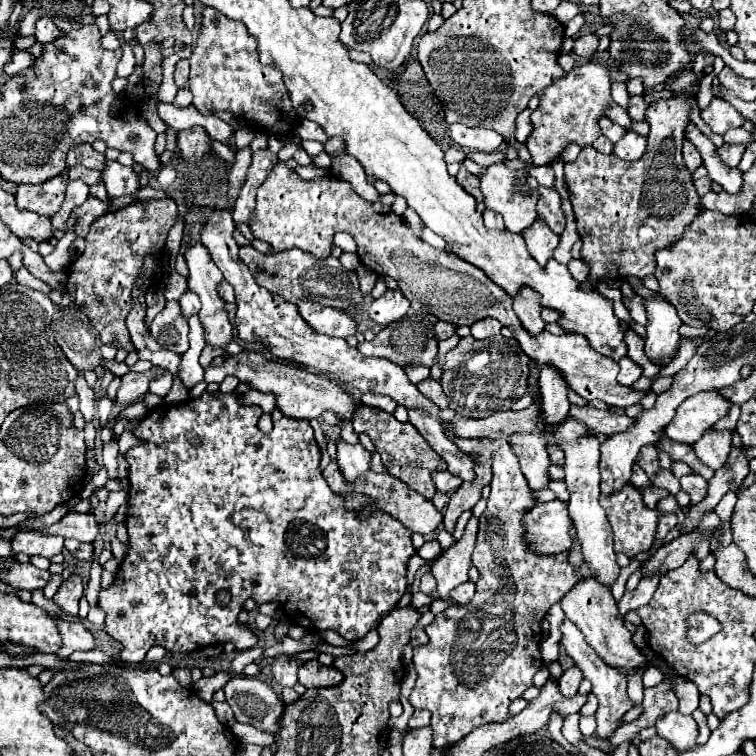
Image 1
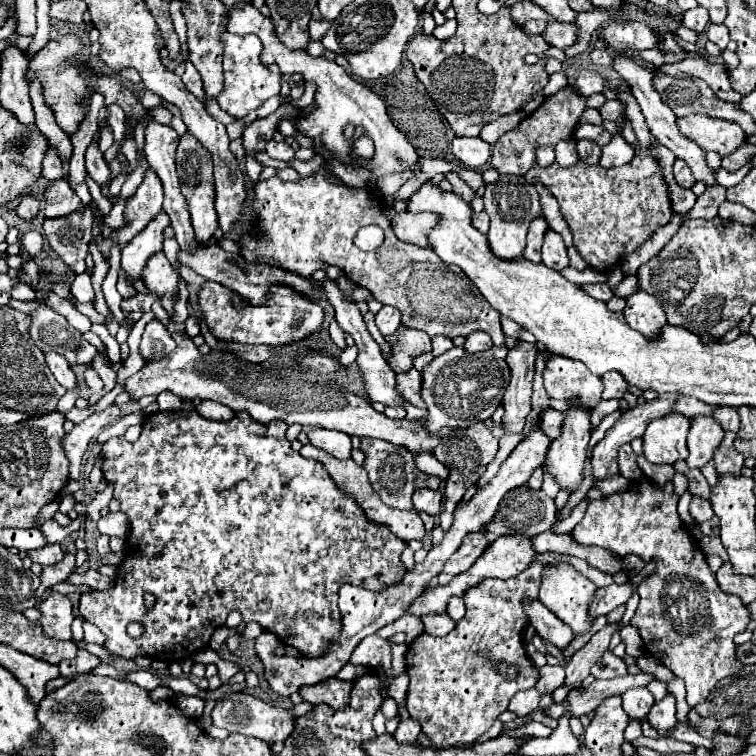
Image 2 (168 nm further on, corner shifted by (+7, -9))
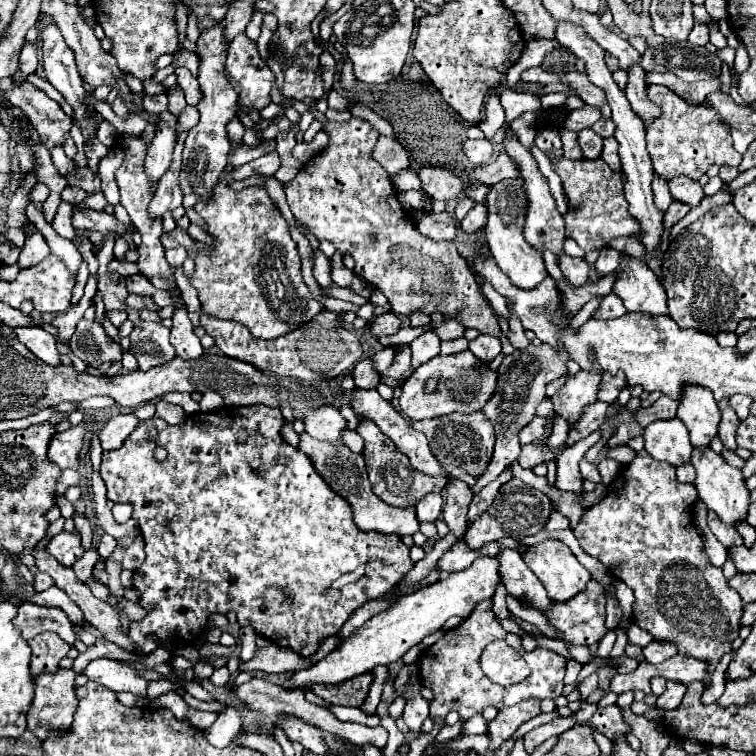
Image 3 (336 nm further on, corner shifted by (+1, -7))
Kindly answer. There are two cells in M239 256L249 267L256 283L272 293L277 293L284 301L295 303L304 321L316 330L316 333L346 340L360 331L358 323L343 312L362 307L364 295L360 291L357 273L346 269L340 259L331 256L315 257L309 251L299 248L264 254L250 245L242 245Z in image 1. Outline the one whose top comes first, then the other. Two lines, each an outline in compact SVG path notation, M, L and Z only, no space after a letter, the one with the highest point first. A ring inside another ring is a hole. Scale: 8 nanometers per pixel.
M242 245L239 256L249 267L250 273L260 287L277 293L277 296L288 303L314 301L319 305L331 306L340 312L364 305L364 295L360 291L357 273L346 269L336 257L319 258L299 248L264 254L250 245Z
M297 301L295 304L304 321L316 333L346 340L360 331L358 323L350 315L331 306L319 305L314 301Z

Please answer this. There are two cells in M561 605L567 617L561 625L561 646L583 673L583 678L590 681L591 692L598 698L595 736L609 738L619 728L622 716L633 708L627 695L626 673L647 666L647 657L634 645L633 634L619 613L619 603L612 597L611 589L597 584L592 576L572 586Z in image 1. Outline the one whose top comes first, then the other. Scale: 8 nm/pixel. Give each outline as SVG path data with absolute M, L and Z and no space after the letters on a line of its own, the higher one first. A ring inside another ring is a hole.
M592 576L583 578L583 581L577 582L564 595L561 605L567 619L577 625L584 634L586 643L596 651L605 664L623 673L647 666L647 657L634 645L633 634L619 613L619 603L612 597L610 588L597 584Z
M564 619L561 625L561 631L561 646L568 656L572 658L575 667L580 669L583 673L583 678L590 681L592 685L591 692L594 693L599 701L598 710L596 710L595 713L595 719L598 723L595 736L599 736L601 739L609 738L613 735L614 731L616 731L616 728L619 728L622 716L624 716L630 708L633 708L627 695L626 673L605 664L605 661L601 660L601 657L596 654L596 651L586 643L584 634L580 632L577 625L569 621L569 619Z

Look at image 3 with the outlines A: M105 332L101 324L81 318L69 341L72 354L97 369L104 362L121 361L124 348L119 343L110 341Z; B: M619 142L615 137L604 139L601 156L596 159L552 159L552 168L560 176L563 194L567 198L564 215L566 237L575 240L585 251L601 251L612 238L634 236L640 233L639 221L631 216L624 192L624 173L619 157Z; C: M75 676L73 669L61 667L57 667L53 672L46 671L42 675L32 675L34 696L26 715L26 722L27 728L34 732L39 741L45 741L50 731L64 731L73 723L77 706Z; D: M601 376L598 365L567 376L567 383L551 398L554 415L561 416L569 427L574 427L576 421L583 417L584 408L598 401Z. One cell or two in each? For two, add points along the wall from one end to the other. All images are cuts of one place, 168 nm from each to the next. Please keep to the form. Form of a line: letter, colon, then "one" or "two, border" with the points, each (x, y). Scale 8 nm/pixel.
A: one
B: two, border (600, 156), (612, 169), (620, 172)
C: one
D: one

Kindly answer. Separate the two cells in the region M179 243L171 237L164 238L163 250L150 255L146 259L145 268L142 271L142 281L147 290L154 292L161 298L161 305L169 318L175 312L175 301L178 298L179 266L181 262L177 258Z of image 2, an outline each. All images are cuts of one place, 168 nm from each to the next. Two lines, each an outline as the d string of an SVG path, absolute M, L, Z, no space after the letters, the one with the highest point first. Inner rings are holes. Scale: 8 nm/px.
M171 237L170 239L164 238L163 241L163 250L162 252L165 254L165 257L169 260L169 264L173 266L173 269L179 274L179 266L181 266L181 262L177 258L177 254L179 254L180 247L179 243Z
M158 251L146 259L141 278L147 290L161 298L160 303L163 305L165 313L171 318L175 312L180 277L162 251Z

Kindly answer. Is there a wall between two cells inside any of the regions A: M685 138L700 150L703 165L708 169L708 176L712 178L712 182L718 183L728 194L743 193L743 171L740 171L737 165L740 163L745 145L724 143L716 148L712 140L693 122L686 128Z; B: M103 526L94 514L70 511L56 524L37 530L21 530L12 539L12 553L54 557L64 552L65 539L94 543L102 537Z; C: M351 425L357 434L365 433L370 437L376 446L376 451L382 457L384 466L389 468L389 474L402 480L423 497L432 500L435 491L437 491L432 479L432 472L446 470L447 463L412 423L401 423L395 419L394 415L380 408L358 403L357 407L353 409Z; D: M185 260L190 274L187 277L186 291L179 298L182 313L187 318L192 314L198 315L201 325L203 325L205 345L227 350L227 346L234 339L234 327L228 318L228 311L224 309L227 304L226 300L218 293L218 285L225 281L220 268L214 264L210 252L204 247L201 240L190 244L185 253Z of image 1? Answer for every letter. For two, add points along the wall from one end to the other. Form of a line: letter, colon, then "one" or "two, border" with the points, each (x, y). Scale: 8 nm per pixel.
A: two, border (716, 148), (714, 153), (720, 160), (730, 166), (736, 166)
B: two, border (37, 531), (47, 534), (59, 534), (64, 539)
C: one
D: two, border (187, 288), (189, 287), (199, 299), (200, 307), (197, 313)

